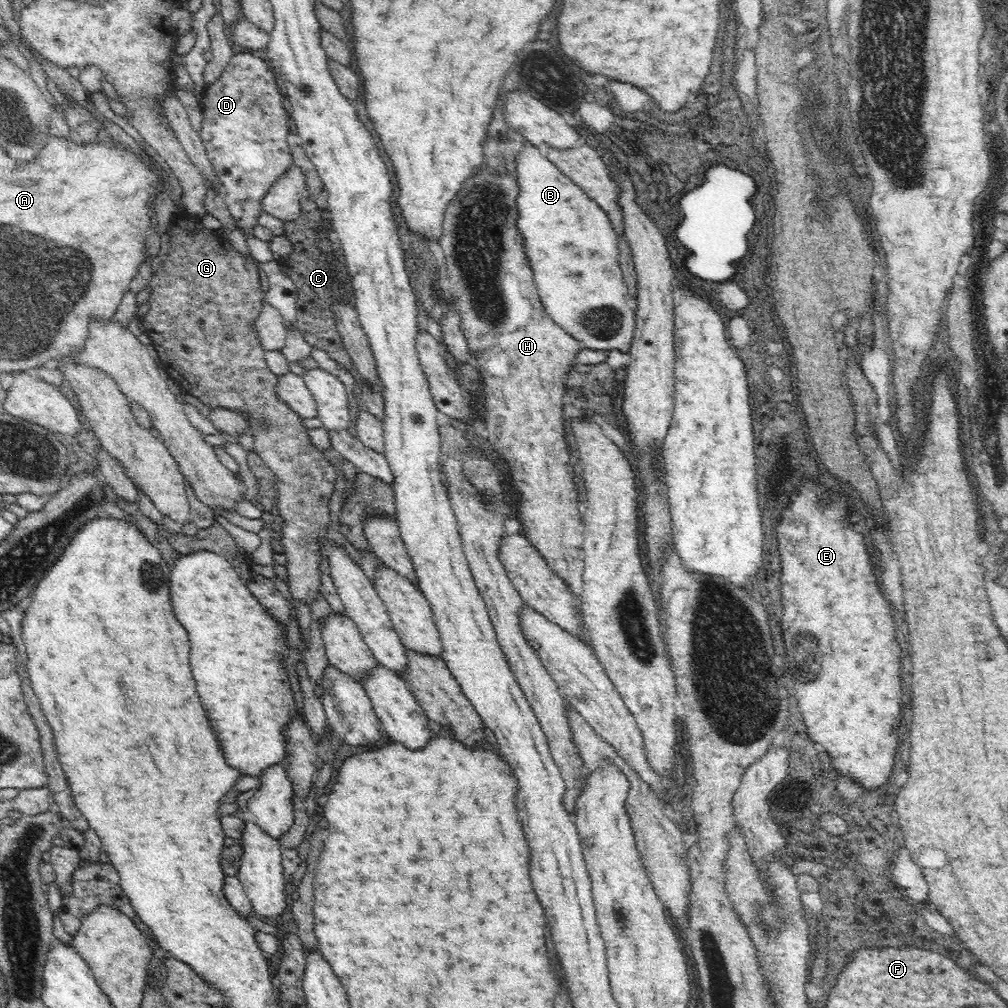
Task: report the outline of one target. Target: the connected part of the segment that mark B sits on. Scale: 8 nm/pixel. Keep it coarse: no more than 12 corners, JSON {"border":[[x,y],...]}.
{"border":[[532,144],[518,230],[545,313],[618,368],[637,316],[606,212]]}

